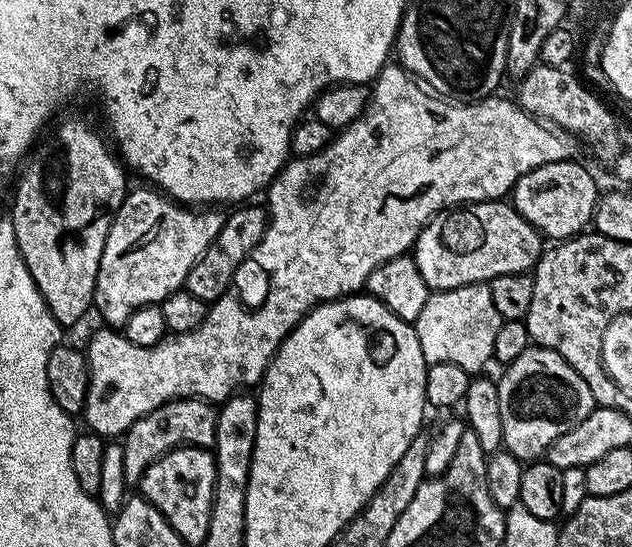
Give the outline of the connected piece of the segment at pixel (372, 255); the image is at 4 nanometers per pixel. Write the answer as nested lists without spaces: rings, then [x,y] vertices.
[[[386,64],[372,82],[372,88],[369,90],[366,107],[362,110],[362,114],[347,129],[341,130],[316,155],[299,157],[283,165],[277,177],[270,182],[268,192],[265,194],[266,201],[264,200],[265,208],[268,210],[268,220],[262,241],[250,252],[246,263],[234,272],[234,278],[230,280],[230,285],[224,291],[222,298],[209,306],[204,323],[200,323],[200,327],[196,327],[196,331],[167,335],[152,347],[140,347],[129,341],[121,332],[110,327],[102,327],[99,333],[91,335],[90,342],[84,345],[86,362],[90,372],[84,410],[84,418],[86,417],[87,423],[90,424],[87,426],[103,439],[114,439],[125,434],[126,430],[132,427],[132,423],[136,423],[136,419],[140,419],[148,411],[169,401],[175,401],[178,397],[200,397],[204,401],[221,403],[235,396],[236,391],[241,390],[238,389],[241,385],[257,386],[265,377],[270,360],[278,354],[282,340],[305,319],[307,313],[310,313],[324,301],[337,301],[339,297],[357,294],[365,286],[368,275],[372,275],[372,271],[376,271],[376,267],[380,267],[380,263],[393,257],[409,254],[413,250],[414,240],[418,238],[422,226],[427,225],[436,214],[441,213],[444,209],[453,209],[475,201],[497,201],[505,198],[513,190],[515,183],[528,171],[532,171],[536,167],[544,167],[548,163],[568,161],[575,156],[574,152],[580,149],[579,142],[575,138],[557,127],[543,123],[539,118],[530,116],[529,113],[525,113],[521,105],[513,100],[510,101],[505,101],[501,95],[495,95],[486,98],[485,101],[451,103],[423,88],[415,78],[402,68],[401,64]]]

